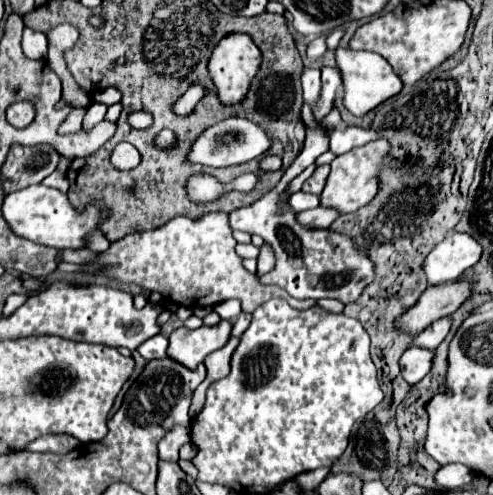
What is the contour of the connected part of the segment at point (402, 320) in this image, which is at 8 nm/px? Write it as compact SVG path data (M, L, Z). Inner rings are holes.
M453 281L445 285L427 287L427 291L423 291L415 307L407 309L407 313L395 319L395 329L409 333L413 337L419 335L433 321L449 317L453 311L457 311L459 305L469 297L471 287L473 285L467 281Z

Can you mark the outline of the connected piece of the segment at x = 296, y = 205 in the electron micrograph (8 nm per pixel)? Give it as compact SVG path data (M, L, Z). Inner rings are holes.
M297 191L289 197L289 207L291 211L299 213L299 211L305 211L305 209L313 209L319 205L319 197L317 195L311 195L311 193L303 193L303 191Z

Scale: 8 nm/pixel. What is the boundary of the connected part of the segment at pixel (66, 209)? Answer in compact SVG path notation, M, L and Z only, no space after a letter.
M31 185L23 191L15 191L11 195L5 195L3 201L3 217L11 231L19 237L25 237L29 241L35 241L39 245L63 249L63 247L83 247L83 237L99 225L99 221L107 215L105 207L91 203L83 213L77 213L67 195L63 195L57 189L45 187L45 185Z

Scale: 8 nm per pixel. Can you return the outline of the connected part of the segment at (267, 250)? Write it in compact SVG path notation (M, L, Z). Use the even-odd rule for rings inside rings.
M263 243L261 253L257 257L257 275L261 277L263 273L269 273L273 267L275 267L275 253L269 243Z

